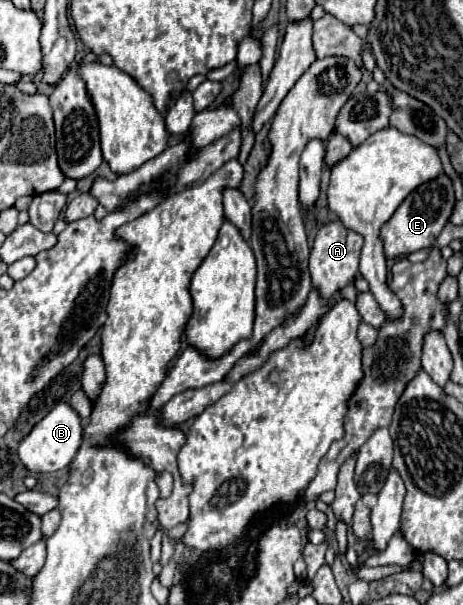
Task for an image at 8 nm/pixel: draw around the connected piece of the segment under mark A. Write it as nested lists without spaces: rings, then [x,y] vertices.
[[[332,221],[318,231],[310,253],[310,277],[312,289],[320,289],[320,297],[324,297],[324,301],[328,301],[340,287],[348,285],[358,275],[358,257],[362,243],[364,239],[360,237],[360,233],[346,229],[340,221]]]

